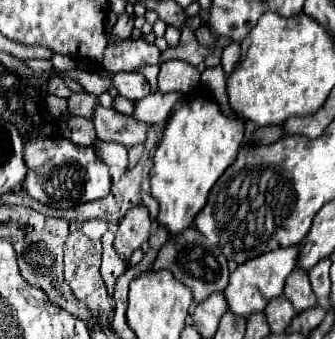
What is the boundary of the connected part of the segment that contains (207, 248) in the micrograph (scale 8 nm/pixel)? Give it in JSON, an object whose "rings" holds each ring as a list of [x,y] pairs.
{"rings":[[[188,228],[186,232],[174,236],[168,240],[168,244],[162,246],[162,250],[158,252],[158,258],[154,262],[156,270],[170,270],[184,286],[188,286],[192,290],[194,302],[204,302],[210,294],[214,292],[222,292],[228,284],[228,260],[226,256],[220,252],[218,246],[214,246],[204,234],[200,234],[196,228]]]}

